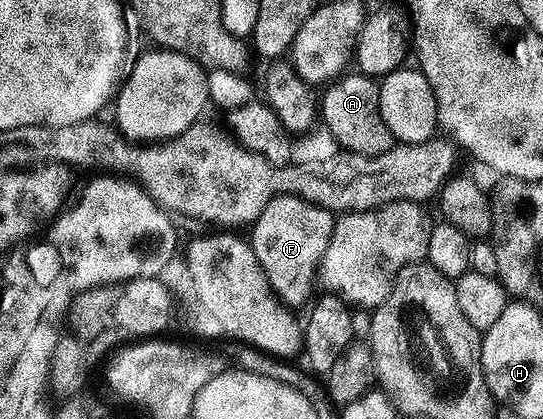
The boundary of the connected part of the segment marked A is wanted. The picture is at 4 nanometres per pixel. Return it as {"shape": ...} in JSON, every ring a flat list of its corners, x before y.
{"shape":[[357,71,347,72,325,86,326,94,320,97,320,121,334,136,339,150,371,157,388,151,395,144,393,134,381,118,378,86,379,82,375,78]]}

